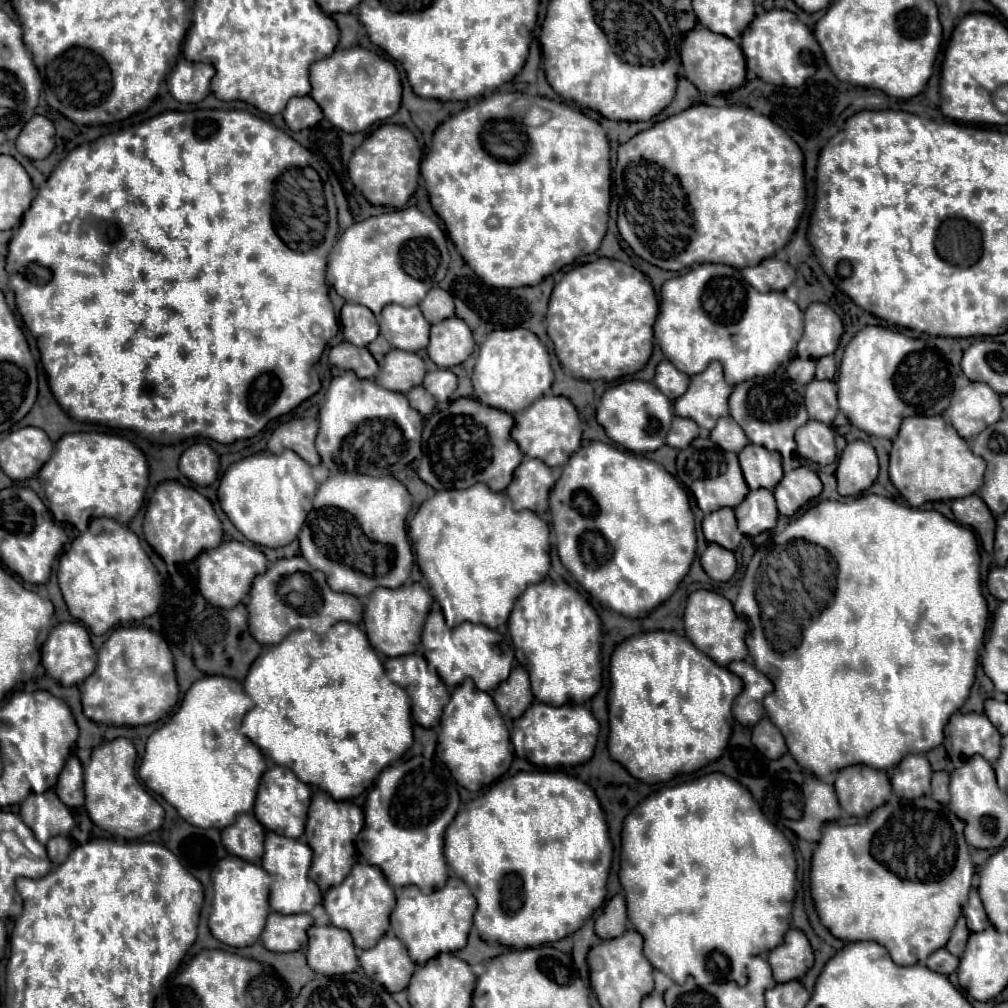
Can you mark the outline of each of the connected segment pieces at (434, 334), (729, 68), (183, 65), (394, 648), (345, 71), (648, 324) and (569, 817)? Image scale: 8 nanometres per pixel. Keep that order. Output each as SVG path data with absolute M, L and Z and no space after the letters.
M459 317L445 319L431 327L431 343L427 347L429 359L439 367L461 365L473 353L473 337L467 323Z
M701 25L685 35L681 47L681 63L685 77L705 95L728 94L745 83L745 57L741 47L729 37L709 33L709 29Z
M181 59L171 71L167 85L171 95L181 103L199 103L209 93L209 83L215 69L205 63L191 63Z
M421 583L403 585L397 589L375 589L365 607L365 625L369 627L365 631L375 651L381 651L387 657L401 657L417 651L421 645L421 627L429 613L431 601L433 597Z
M337 47L329 57L311 65L311 97L321 105L333 127L345 133L359 133L373 123L389 119L401 105L401 77L397 67L363 47Z
M599 257L597 261L571 269L553 287L547 311L547 335L555 345L555 355L559 357L565 373L589 381L595 379L615 381L625 375L633 375L647 365L653 351L649 349L649 341L653 341L655 317L657 317L657 299L649 279L639 269L627 263Z
M521 771L513 777L501 779L497 781L485 795L469 801L453 819L453 823L449 825L447 833L445 833L445 859L449 863L449 867L453 869L453 873L457 877L461 877L471 893L477 899L477 917L473 919L479 935L483 941L487 943L501 943L507 947L515 947L515 949L525 949L525 947L537 947L537 945L545 945L545 943L555 943L571 933L575 933L583 921L587 917L591 917L591 913L605 901L607 889L605 889L605 881L609 875L609 867L611 867L611 857L613 857L613 847L609 841L609 833L607 833L607 823L605 823L605 815L603 809L599 805L599 799L595 795L595 791L583 783L577 777L565 775L565 773L551 773L551 771Z

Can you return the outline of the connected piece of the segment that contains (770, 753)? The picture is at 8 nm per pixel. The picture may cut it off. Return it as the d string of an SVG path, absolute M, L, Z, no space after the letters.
M763 717L751 733L751 741L757 747L757 751L761 755L765 755L767 759L779 759L781 755L787 753L785 747L785 739L781 735L781 731L771 723L769 717Z

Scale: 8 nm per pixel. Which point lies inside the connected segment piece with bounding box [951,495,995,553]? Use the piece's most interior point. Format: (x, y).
(971, 511)

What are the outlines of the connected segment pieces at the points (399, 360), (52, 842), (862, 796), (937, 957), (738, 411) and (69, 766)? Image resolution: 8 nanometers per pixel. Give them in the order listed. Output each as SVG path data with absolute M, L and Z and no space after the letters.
M391 349L385 355L383 367L377 373L375 381L389 391L407 393L411 387L421 385L423 377L425 377L425 363L417 353Z
M63 835L53 837L47 843L47 853L49 853L49 859L51 859L53 865L61 865L67 859L69 851L71 851L71 841L67 837L63 837Z
M849 765L837 773L835 791L841 809L855 817L865 817L891 797L891 783L885 771L869 765Z
M939 949L937 953L931 953L927 963L925 963L929 969L941 973L941 975L951 975L953 971L957 971L959 967L959 959L955 955L951 955L947 949Z
M779 367L775 373L765 377L755 377L749 381L743 381L733 387L733 393L729 397L729 413L731 417L743 427L747 439L755 445L779 451L783 457L783 463L787 469L795 467L795 429L805 425L809 421L805 401L803 401L803 387L797 385L783 367Z
M71 755L59 775L57 787L55 787L59 799L67 807L83 807L83 769L75 755Z

